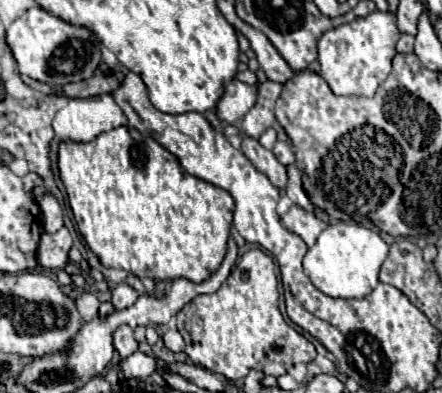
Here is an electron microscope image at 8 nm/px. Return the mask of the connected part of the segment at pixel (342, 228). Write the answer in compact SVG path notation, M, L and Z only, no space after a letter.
M338 222L330 224L316 240L314 246L308 248L304 256L304 274L312 280L312 284L332 298L364 298L378 284L378 272L382 262L388 256L388 244L378 236L378 232L360 226L357 222Z

